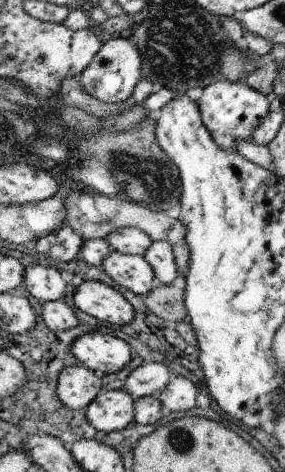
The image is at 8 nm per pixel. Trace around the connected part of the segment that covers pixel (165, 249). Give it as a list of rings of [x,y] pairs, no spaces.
[[[154,241],[154,245],[145,256],[155,268],[155,277],[161,281],[162,285],[178,283],[178,264],[172,244]]]

